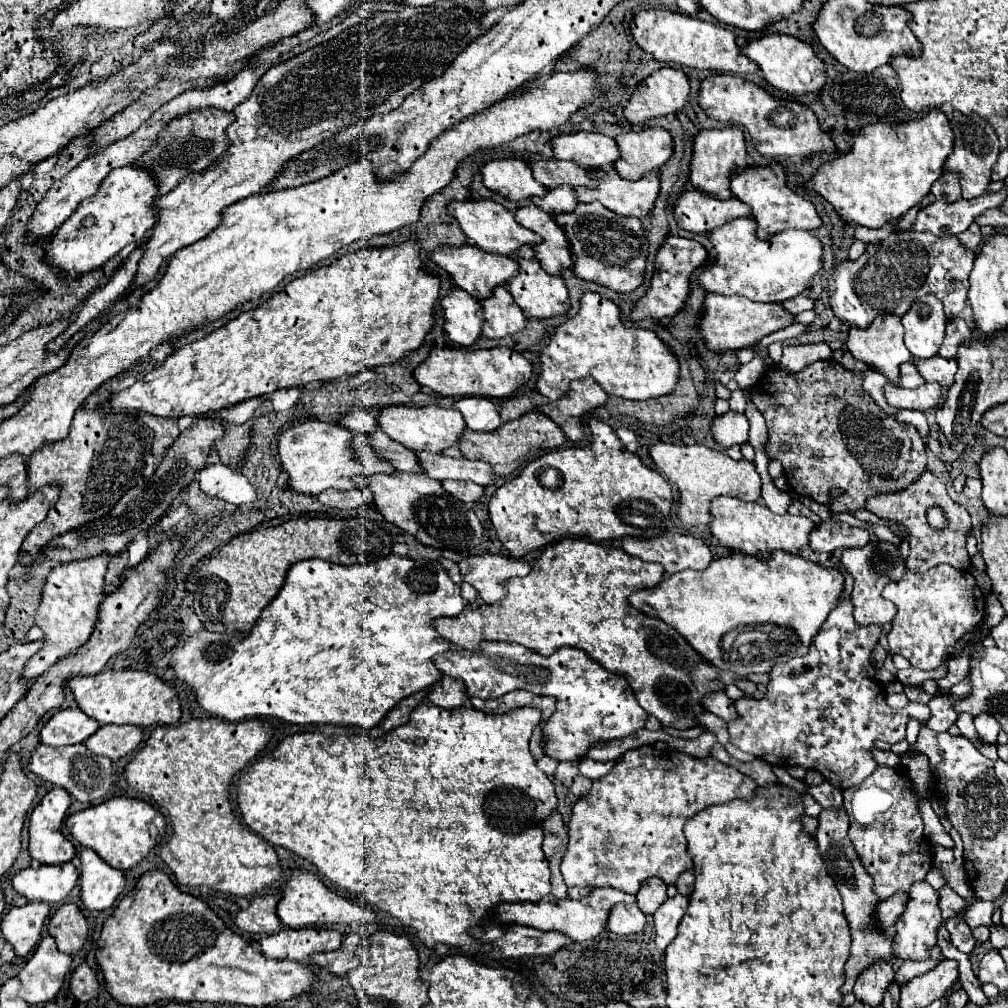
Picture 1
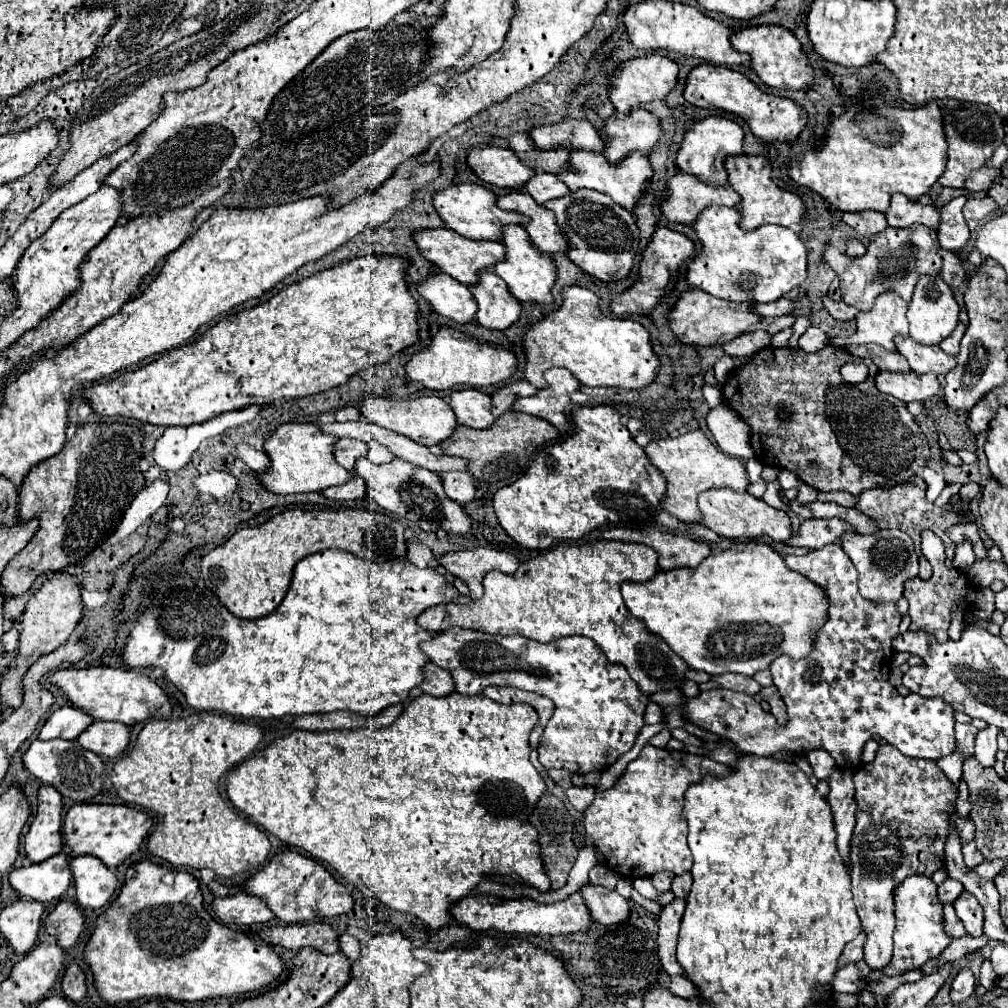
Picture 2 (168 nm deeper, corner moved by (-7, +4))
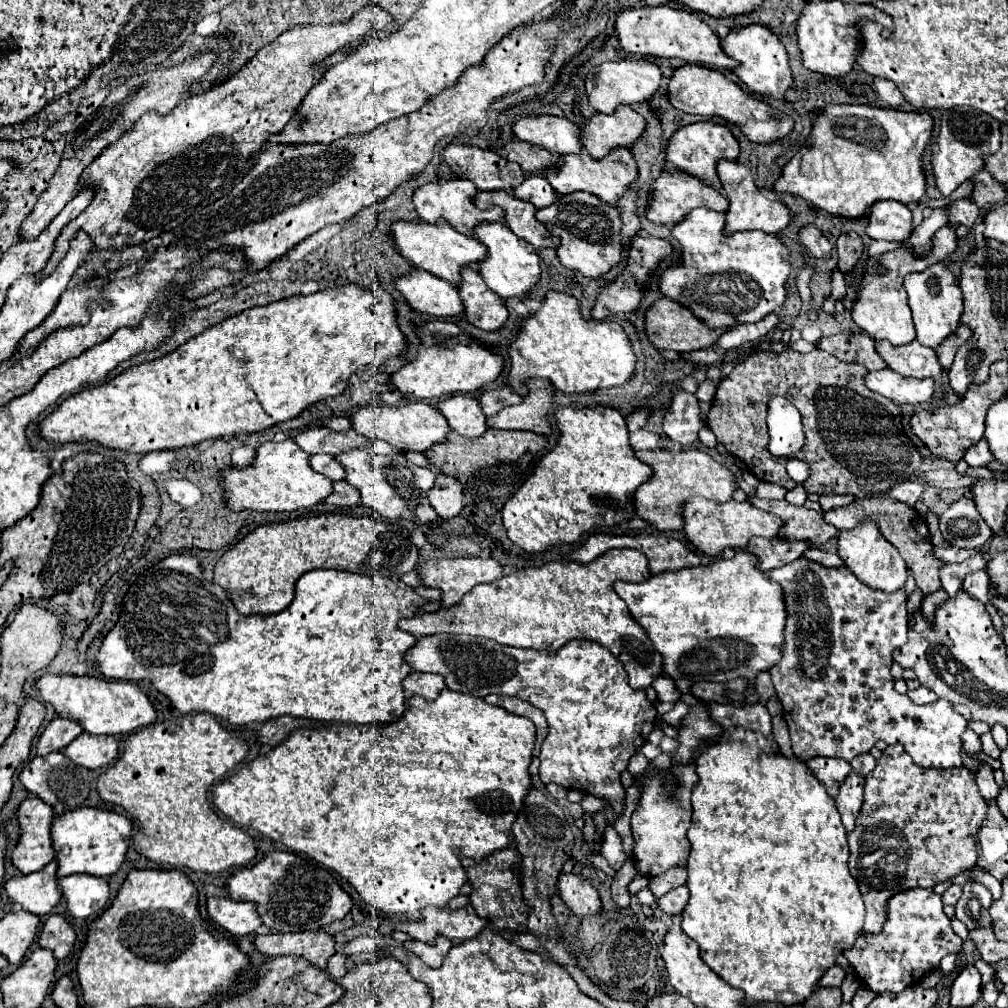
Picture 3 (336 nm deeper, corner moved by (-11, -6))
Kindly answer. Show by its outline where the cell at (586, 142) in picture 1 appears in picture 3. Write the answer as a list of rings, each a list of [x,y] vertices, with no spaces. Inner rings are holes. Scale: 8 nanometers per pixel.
[[[559,116],[523,118],[513,126],[513,132],[519,140],[541,146],[549,152],[557,152],[561,156],[581,152],[583,148],[579,126]]]

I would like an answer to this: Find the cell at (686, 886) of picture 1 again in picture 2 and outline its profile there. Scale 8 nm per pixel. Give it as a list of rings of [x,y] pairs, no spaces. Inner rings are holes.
[[[685,872],[685,874],[681,874],[681,876],[675,876],[675,878],[673,878],[671,892],[673,892],[677,898],[685,898],[685,896],[689,894],[689,890],[691,890],[691,882],[693,882],[693,878],[691,878],[689,872]]]

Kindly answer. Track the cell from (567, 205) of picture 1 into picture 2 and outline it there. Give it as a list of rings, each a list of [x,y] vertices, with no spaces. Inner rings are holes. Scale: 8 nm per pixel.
[[[535,174],[535,178],[531,178],[525,184],[525,190],[533,196],[533,200],[537,204],[543,204],[551,198],[559,198],[569,194],[569,188],[559,180],[557,174]]]

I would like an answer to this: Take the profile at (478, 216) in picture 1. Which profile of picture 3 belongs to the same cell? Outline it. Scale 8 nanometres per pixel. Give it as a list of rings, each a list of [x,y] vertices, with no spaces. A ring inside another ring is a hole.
[[[439,180],[435,184],[425,184],[421,188],[417,188],[417,192],[413,194],[413,204],[415,210],[419,214],[421,220],[429,222],[429,224],[437,224],[439,220],[447,220],[455,230],[459,230],[465,236],[475,236],[475,228],[483,222],[503,222],[505,220],[505,212],[501,208],[493,208],[493,210],[481,210],[477,208],[477,204],[473,202],[475,194],[477,194],[477,186],[471,180]]]

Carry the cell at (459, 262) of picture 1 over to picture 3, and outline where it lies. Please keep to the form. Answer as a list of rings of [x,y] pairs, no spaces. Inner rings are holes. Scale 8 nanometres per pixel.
[[[397,222],[391,228],[393,234],[393,242],[399,250],[399,254],[409,260],[415,268],[427,270],[433,276],[447,280],[455,286],[461,284],[461,270],[469,264],[479,264],[481,260],[485,260],[485,246],[477,240],[477,238],[469,238],[461,232],[457,232],[453,226],[449,226],[447,222],[439,222],[439,224],[427,224],[427,222]]]

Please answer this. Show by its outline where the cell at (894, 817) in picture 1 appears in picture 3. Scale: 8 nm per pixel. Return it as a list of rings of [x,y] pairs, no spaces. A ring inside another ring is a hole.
[[[887,746],[877,760],[875,770],[865,778],[865,802],[857,818],[855,830],[849,834],[849,870],[859,884],[865,902],[865,926],[867,934],[879,934],[887,922],[887,900],[905,888],[933,888],[939,882],[975,866],[977,852],[977,828],[983,824],[987,802],[977,790],[975,774],[965,766],[961,768],[919,768],[901,746]]]

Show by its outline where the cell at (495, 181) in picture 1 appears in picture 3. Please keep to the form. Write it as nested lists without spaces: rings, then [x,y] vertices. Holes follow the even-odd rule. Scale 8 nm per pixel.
[[[449,144],[443,152],[445,162],[459,178],[471,180],[479,190],[511,192],[525,180],[519,164],[509,162],[497,150],[481,150],[463,144]]]

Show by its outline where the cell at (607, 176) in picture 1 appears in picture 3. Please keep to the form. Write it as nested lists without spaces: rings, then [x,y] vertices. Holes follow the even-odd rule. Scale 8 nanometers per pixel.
[[[617,148],[617,152],[609,154],[609,160],[593,160],[585,150],[581,150],[579,154],[565,154],[563,158],[563,166],[555,172],[547,170],[545,178],[549,180],[549,184],[553,186],[555,192],[559,194],[573,194],[573,192],[591,192],[595,196],[599,196],[601,200],[607,200],[609,204],[617,204],[619,198],[627,192],[629,184],[633,184],[637,180],[637,162],[633,158],[633,154],[627,148]]]

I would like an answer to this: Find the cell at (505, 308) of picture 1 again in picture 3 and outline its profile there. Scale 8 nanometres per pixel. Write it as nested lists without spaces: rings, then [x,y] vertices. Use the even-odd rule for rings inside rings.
[[[467,266],[465,270],[461,270],[461,276],[463,282],[459,286],[459,292],[465,304],[465,318],[481,330],[499,330],[509,318],[505,300],[501,300],[495,292],[491,292],[491,288],[487,288],[479,270]]]

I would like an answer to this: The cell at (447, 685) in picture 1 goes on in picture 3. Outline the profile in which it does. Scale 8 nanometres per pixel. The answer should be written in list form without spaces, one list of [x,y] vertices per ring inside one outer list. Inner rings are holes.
[[[413,672],[411,676],[407,676],[403,686],[405,686],[407,696],[417,694],[417,696],[423,696],[425,700],[435,700],[441,694],[441,690],[445,688],[445,680],[443,680],[443,676],[437,676],[437,674]]]

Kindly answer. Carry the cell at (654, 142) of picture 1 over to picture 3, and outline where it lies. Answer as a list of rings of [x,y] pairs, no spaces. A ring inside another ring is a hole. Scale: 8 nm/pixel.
[[[617,108],[615,114],[595,114],[583,126],[585,150],[595,158],[605,158],[615,148],[631,148],[645,134],[645,118],[631,108]]]

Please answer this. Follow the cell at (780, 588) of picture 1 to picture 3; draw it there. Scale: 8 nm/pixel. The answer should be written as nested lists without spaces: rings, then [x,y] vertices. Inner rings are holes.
[[[739,550],[729,560],[715,560],[697,568],[681,568],[681,572],[661,572],[661,576],[649,576],[649,580],[639,584],[619,580],[615,584],[615,592],[627,602],[631,616],[643,626],[647,636],[653,640],[653,646],[663,654],[665,674],[673,680],[689,678],[693,682],[729,682],[743,678],[749,682],[745,694],[753,694],[757,674],[769,670],[781,658],[787,622],[781,586],[769,580],[757,564],[757,556]]]

